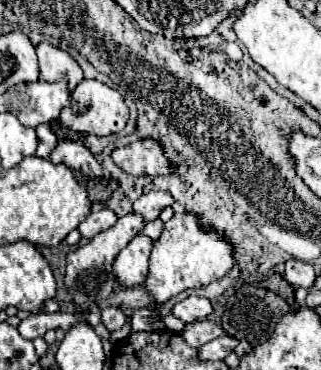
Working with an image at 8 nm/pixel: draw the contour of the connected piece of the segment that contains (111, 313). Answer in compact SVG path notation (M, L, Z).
M109 306L109 308L103 308L101 310L101 316L103 316L103 324L109 332L115 332L119 328L125 326L127 322L127 314L125 314L125 308L123 306Z

